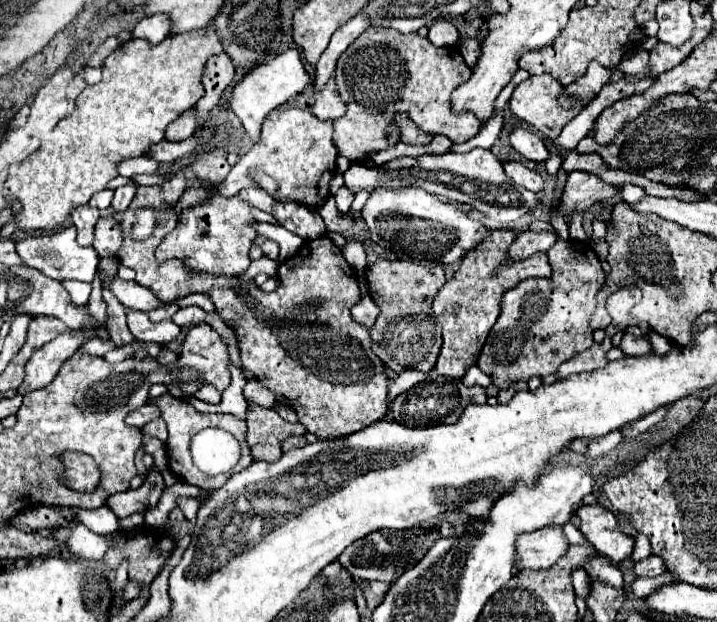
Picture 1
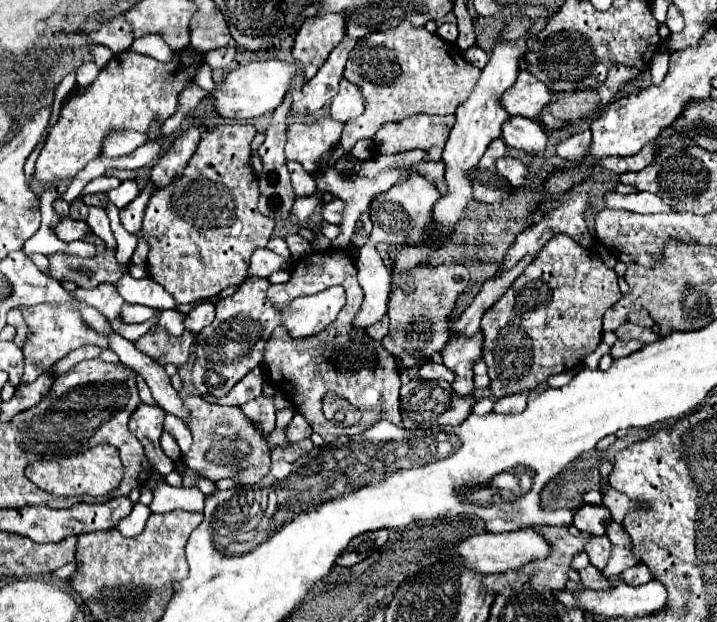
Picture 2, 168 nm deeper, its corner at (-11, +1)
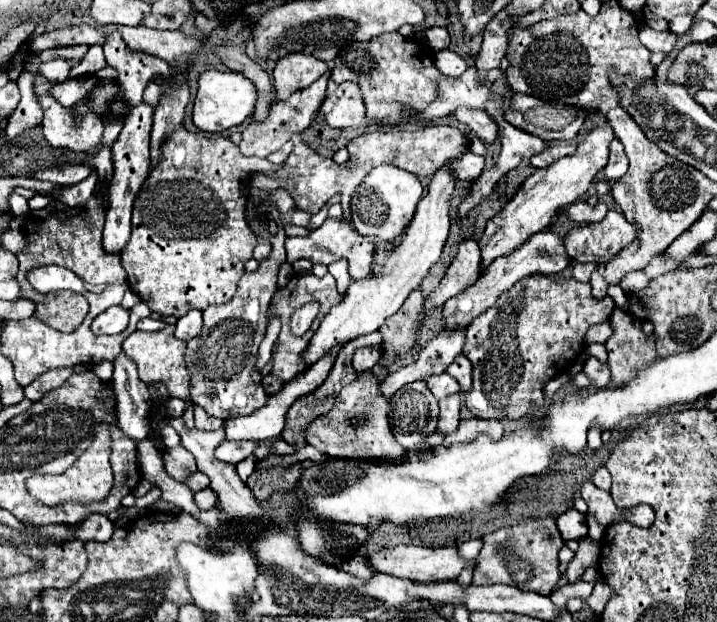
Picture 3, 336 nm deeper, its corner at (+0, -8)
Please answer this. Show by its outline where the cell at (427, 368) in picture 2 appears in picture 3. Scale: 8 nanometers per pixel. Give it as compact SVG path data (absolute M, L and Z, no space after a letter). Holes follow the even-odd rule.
M447 372L445 374L435 374L435 376L429 376L425 378L427 382L427 388L431 390L431 394L439 400L439 398L445 398L445 396L451 396L451 394L459 394L461 388L457 384L457 380L453 376L449 376Z

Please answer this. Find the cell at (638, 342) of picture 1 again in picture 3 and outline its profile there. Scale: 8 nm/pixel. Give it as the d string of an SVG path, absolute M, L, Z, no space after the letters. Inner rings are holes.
M589 356L585 360L585 366L583 366L583 372L585 376L589 378L591 386L595 388L605 388L609 384L609 378L611 378L611 372L609 372L609 366L607 364L601 364L597 358Z

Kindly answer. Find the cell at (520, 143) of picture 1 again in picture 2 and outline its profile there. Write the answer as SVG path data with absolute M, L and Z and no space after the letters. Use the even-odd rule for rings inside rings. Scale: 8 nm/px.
M510 117L508 125L504 125L502 139L508 147L532 155L544 153L548 145L548 135L540 121L528 121L526 117Z

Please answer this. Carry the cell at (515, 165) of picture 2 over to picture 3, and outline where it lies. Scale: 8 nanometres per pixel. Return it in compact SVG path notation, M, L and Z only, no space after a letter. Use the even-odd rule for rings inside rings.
M465 152L463 156L449 162L449 172L455 180L475 180L483 170L483 156L477 156L473 152Z

